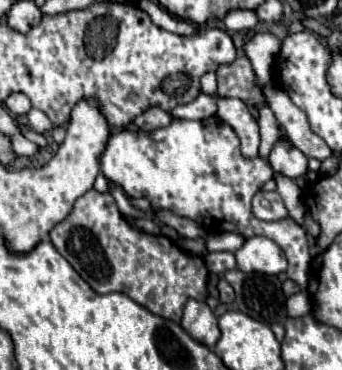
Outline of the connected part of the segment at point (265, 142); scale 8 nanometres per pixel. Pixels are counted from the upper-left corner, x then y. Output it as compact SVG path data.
M268 105L259 109L259 115L261 118L261 122L258 123L261 141L260 147L258 147L258 155L262 159L266 159L272 145L284 135L284 129L276 123L276 117Z

